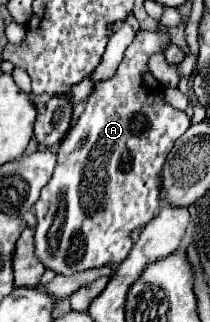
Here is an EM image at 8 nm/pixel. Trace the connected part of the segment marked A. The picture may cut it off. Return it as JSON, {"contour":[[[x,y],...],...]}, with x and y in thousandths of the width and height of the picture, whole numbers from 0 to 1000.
{"contour":[[[657,96],[543,233],[448,270],[410,307],[400,351],[276,450],[257,543],[190,593],[190,618],[162,637],[162,661],[181,674],[171,792],[210,829],[286,854],[352,854],[438,829],[581,817],[629,773],[629,717],[695,705],[695,693],[714,693],[714,680],[762,655],[771,512],[829,438],[905,394],[886,351],[781,314],[781,270],[705,214],[714,177],[733,165],[781,165],[800,140],[810,109],[781,96]]]}

